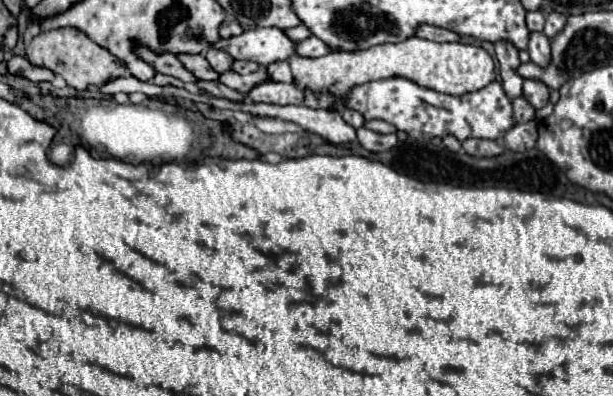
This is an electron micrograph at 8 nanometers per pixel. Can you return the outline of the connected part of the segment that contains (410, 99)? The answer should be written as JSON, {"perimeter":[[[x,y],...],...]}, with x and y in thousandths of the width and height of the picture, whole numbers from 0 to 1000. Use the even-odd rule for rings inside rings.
{"perimeter":[[[641,192],[576,217],[566,237],[563,268],[589,283],[595,303],[618,298],[644,313],[648,328],[664,333],[670,348],[726,348],[729,338],[736,338],[749,359],[762,348],[814,354],[840,318],[837,263],[824,242],[814,207],[801,207],[798,217],[755,242],[732,242],[703,222],[690,222],[664,197]]]}

